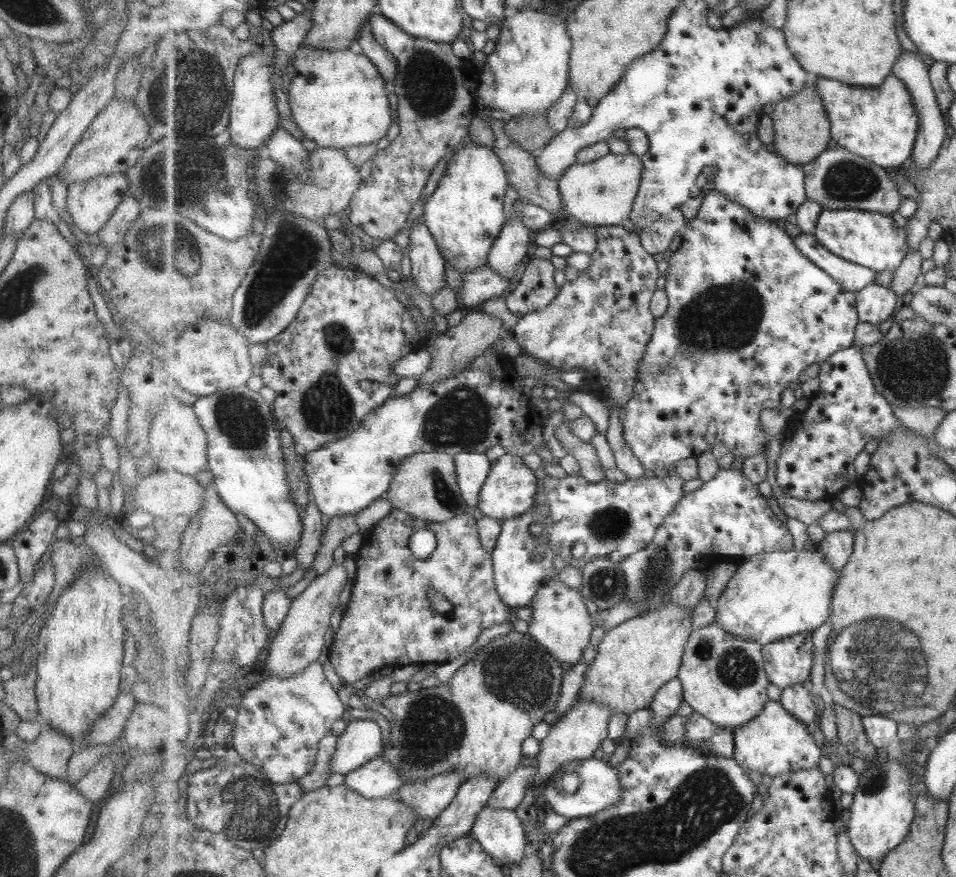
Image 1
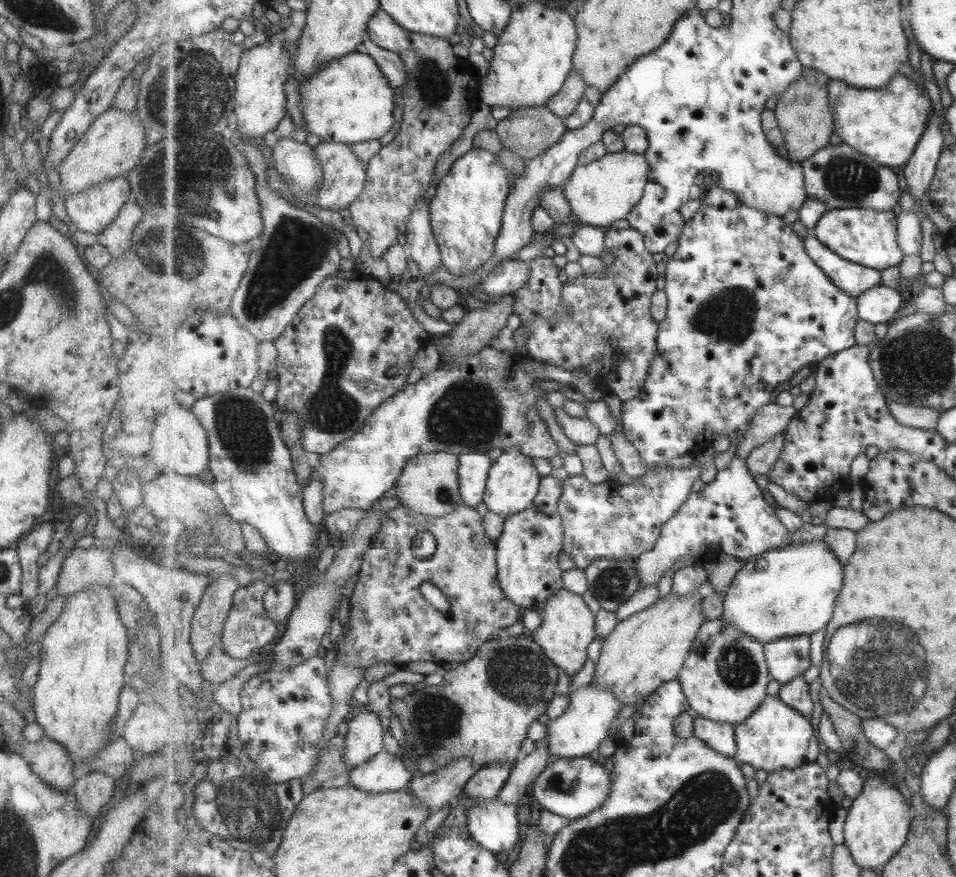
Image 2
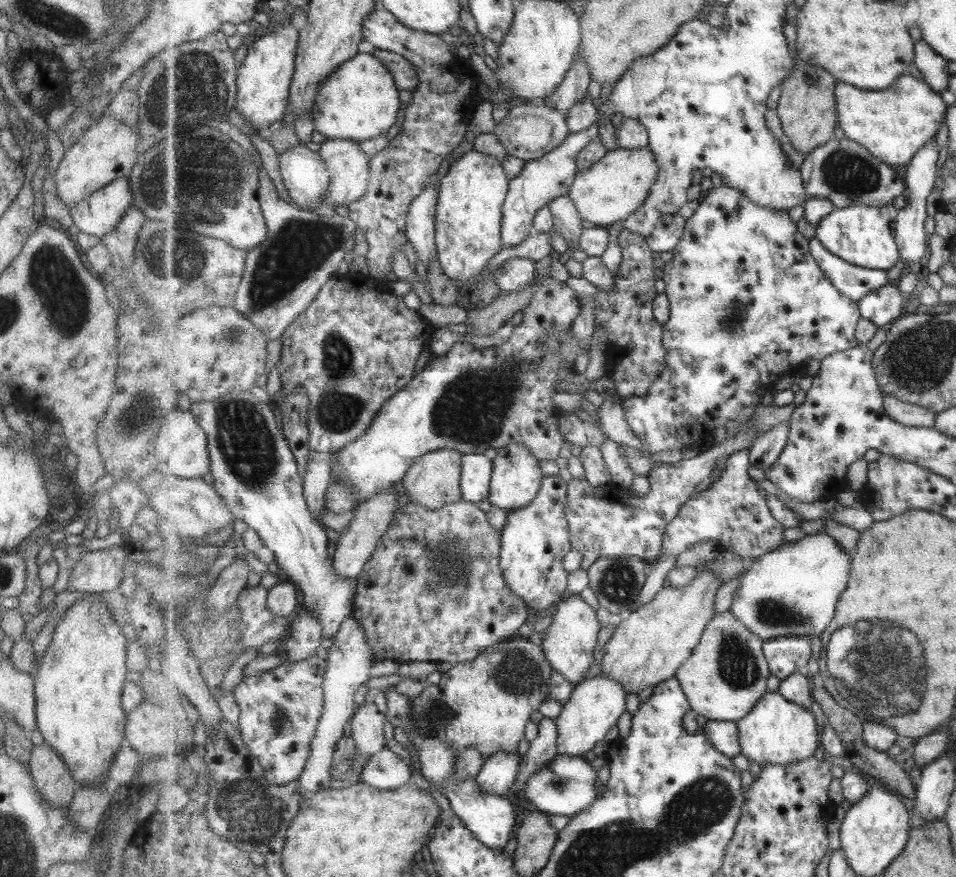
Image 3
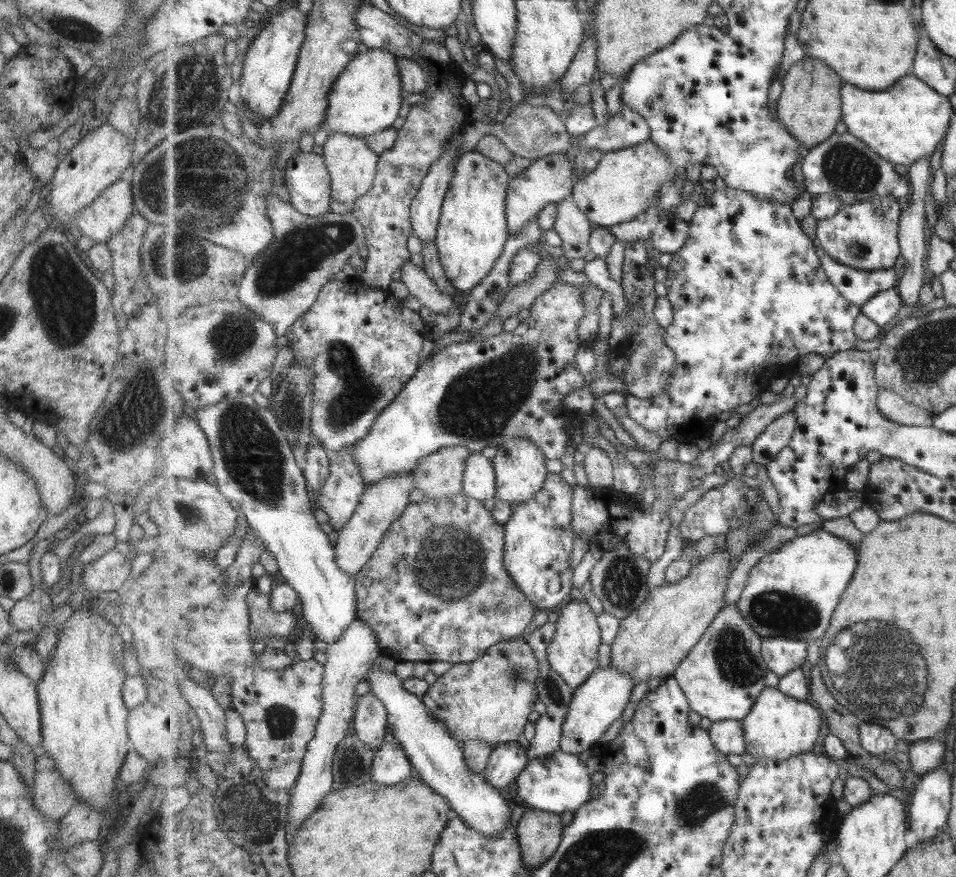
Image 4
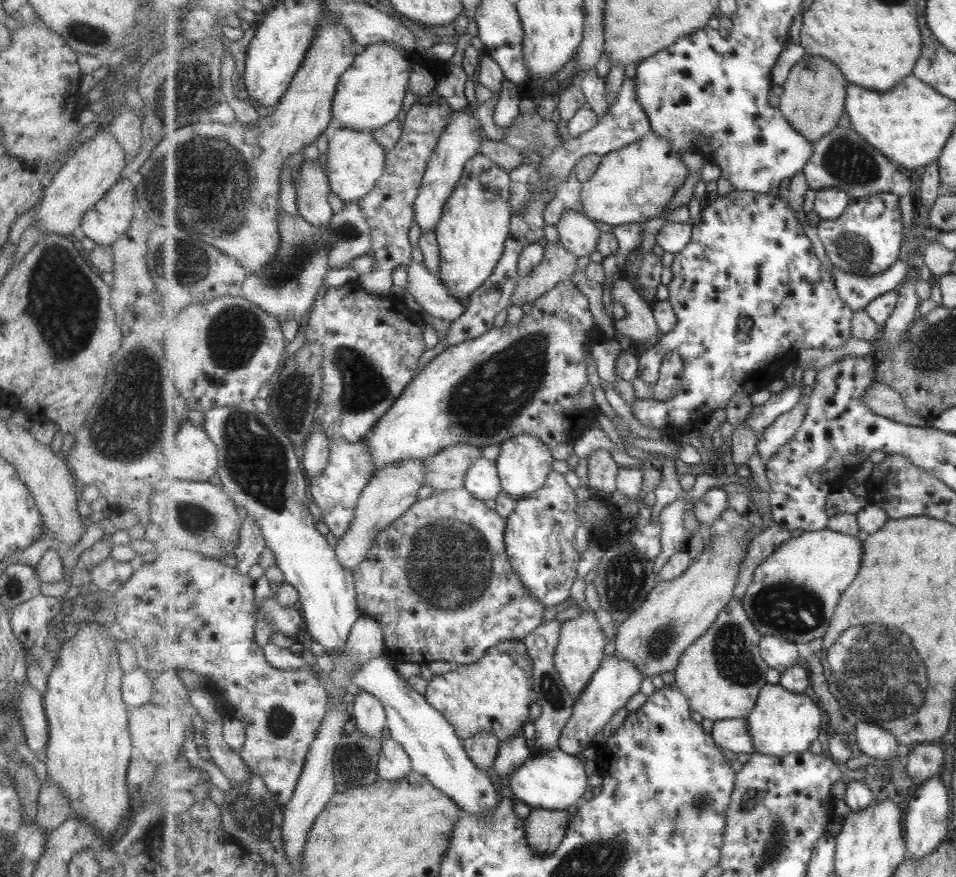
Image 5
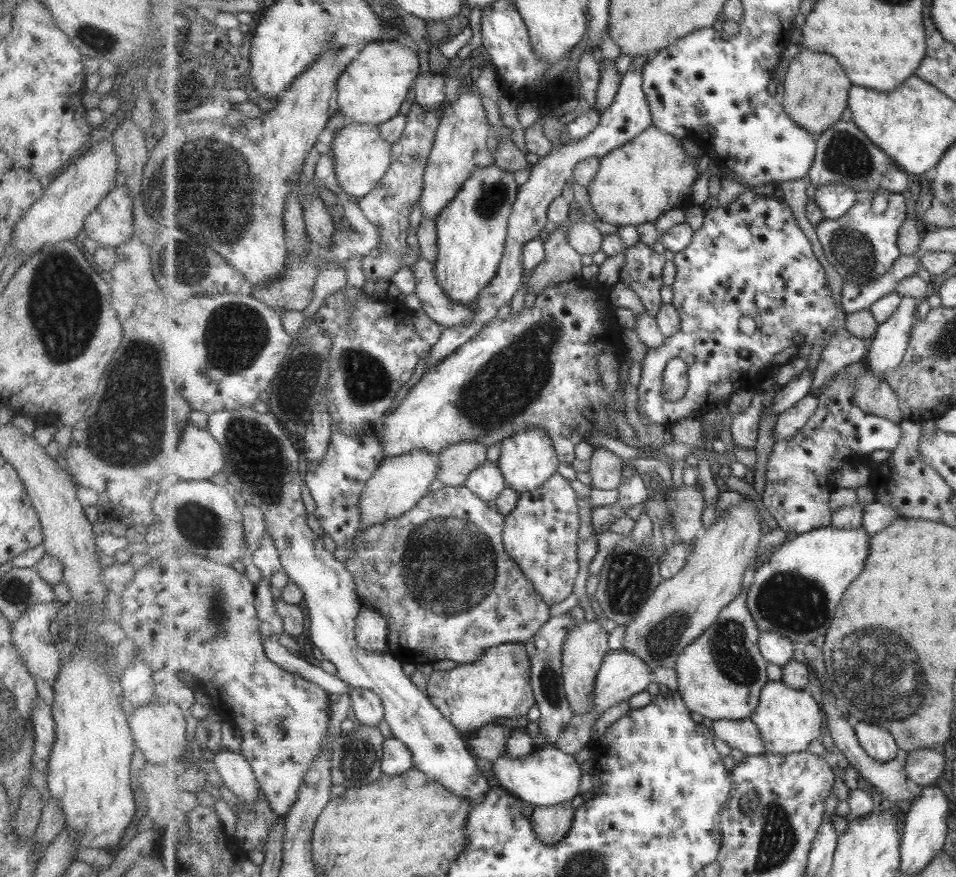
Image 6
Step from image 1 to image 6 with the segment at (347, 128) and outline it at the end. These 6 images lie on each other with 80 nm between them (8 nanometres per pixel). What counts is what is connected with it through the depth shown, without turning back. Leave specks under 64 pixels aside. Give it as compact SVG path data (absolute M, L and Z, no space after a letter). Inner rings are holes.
M381 40L364 46L338 82L338 106L349 122L380 126L399 116L407 94L419 78L419 56L411 44Z

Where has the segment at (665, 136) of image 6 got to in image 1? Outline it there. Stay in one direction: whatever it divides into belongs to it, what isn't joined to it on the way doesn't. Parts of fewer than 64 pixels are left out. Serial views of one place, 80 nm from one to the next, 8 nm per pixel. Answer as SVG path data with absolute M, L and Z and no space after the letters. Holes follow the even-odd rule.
M609 154L600 160L571 166L557 182L565 210L577 220L596 227L617 226L629 222L643 172L641 158L635 154Z

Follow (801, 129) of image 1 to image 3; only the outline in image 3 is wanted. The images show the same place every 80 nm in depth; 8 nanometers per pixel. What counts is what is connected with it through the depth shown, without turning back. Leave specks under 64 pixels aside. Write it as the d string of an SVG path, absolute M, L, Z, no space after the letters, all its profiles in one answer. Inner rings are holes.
M799 61L796 71L785 81L782 95L777 104L777 116L781 120L785 134L792 139L793 147L799 153L811 155L817 148L835 138L840 117L836 107L838 82L821 66L813 66Z

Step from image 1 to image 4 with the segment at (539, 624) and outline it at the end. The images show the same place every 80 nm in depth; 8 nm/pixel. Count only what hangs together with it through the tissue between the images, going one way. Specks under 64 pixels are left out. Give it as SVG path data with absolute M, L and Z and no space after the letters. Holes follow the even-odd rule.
M570 600L558 609L556 634L549 644L548 663L550 668L561 675L573 690L581 686L599 666L599 646L601 646L601 628L597 622L597 613L585 600Z

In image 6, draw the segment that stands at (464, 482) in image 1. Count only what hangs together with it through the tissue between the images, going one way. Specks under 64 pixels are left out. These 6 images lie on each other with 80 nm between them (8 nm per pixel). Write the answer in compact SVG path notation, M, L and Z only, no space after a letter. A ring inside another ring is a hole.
M485 461L469 475L465 485L479 499L489 502L489 500L497 501L505 488L507 488L508 483L496 463Z

